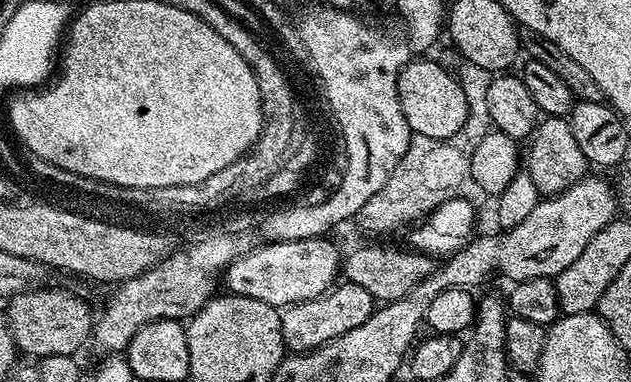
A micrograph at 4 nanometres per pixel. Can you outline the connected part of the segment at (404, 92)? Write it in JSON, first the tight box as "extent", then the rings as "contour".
{"extent":[397,57,469,139],"contour":[[[429,57],[412,59],[401,70],[397,78],[397,92],[399,105],[409,119],[409,129],[413,135],[449,139],[460,133],[467,121],[469,106],[461,82],[450,68],[442,67],[440,62],[434,60],[432,63]]]}

